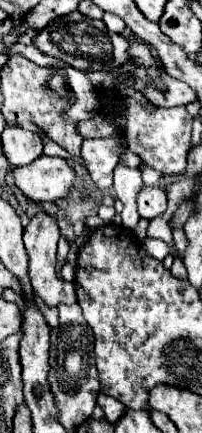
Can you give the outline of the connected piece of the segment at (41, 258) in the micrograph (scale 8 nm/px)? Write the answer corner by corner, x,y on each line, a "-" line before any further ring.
38,214
30,220
30,224
24,228
24,244
26,244
26,252
28,252
28,276
30,276
30,284
34,294
38,294
46,306
56,308
60,304
74,304
76,302
76,288
74,284
68,284
64,280
58,280
56,274
56,246
60,240
60,228
56,224
56,220
48,214

